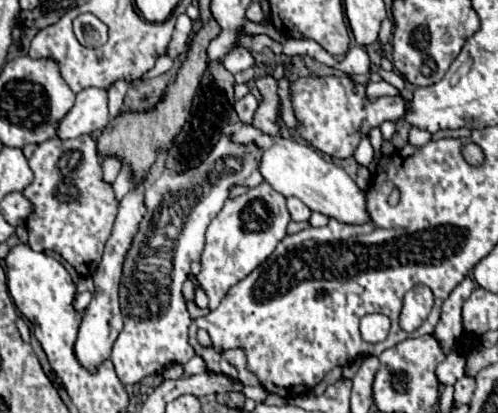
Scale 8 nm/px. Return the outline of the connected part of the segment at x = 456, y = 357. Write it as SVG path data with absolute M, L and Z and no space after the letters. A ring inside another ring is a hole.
M455 351L447 355L447 359L437 367L437 377L443 385L455 385L455 381L465 377L465 365L467 365L467 353Z

